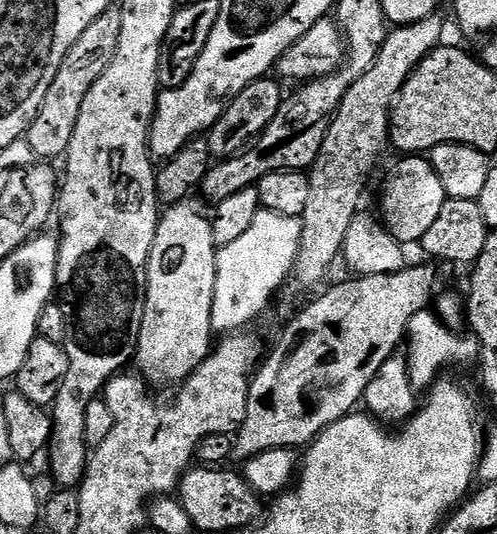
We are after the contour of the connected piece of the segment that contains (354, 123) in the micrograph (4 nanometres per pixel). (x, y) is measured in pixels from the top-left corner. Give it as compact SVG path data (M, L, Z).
M432 16L425 20L417 20L408 26L394 27L387 38L379 46L377 59L370 66L368 72L362 74L361 79L355 81L346 92L341 104L331 118L329 128L325 132L325 140L321 144L321 152L317 152L317 160L311 165L307 174L309 180L309 200L301 219L303 236L299 241L299 251L294 268L291 269L289 286L295 290L311 290L327 274L334 258L338 259L343 252L346 232L353 223L355 214L361 210L359 193L367 186L383 149L388 149L391 136L391 111L395 108L395 99L398 98L401 88L415 71L415 66L438 50L443 38L443 22L439 16Z

